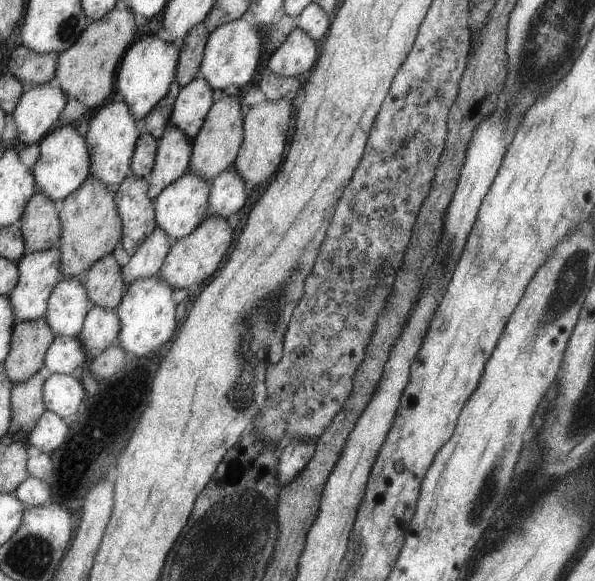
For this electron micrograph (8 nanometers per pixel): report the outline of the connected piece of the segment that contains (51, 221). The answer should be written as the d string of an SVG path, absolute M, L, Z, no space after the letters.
M41 188L35 190L19 223L22 225L27 253L59 246L62 224L58 203L47 197Z

